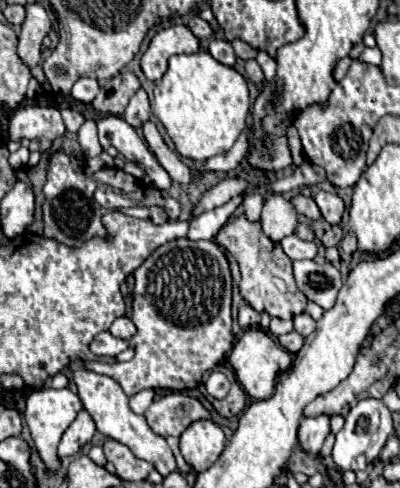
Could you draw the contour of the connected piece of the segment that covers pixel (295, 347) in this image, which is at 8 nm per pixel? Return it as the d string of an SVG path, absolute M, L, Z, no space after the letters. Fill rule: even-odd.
M298 332L282 334L278 340L280 340L280 346L286 348L288 352L298 352L298 350L304 346L304 338L302 338Z

